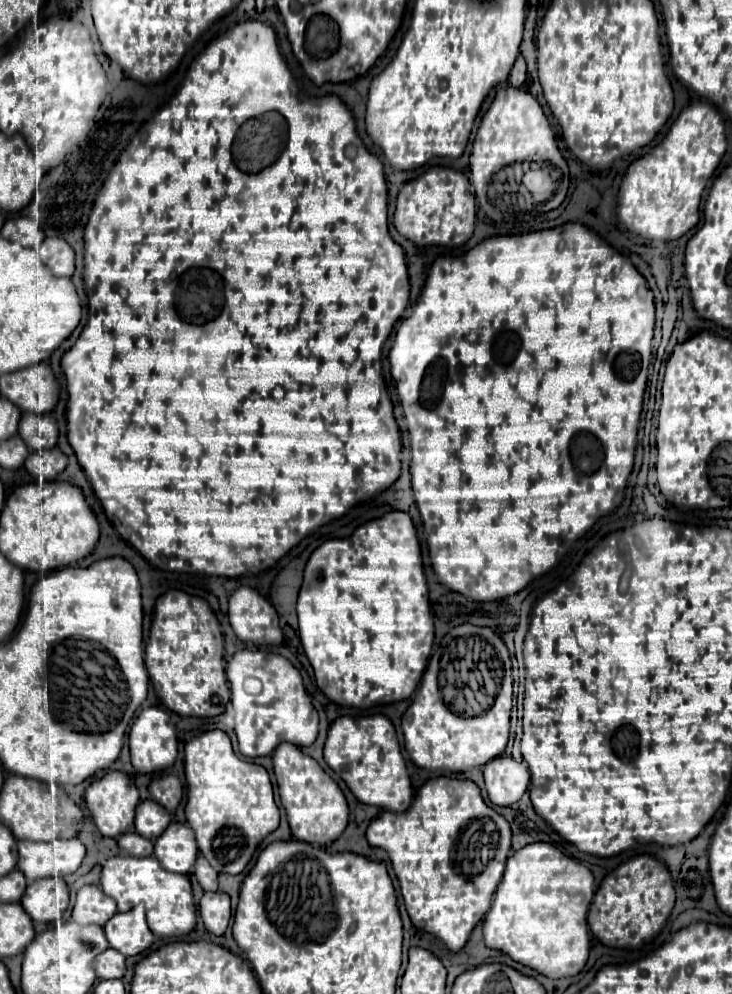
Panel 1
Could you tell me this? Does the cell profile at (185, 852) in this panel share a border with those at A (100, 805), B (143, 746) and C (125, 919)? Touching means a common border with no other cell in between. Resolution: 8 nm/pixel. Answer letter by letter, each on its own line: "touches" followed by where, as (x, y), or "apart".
A: apart
B: apart
C: apart

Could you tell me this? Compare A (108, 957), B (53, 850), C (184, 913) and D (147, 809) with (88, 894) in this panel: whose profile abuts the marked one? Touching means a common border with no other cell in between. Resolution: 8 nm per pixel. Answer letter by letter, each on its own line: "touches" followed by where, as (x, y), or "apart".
A: apart
B: apart
C: touches (109, 896)
D: apart

